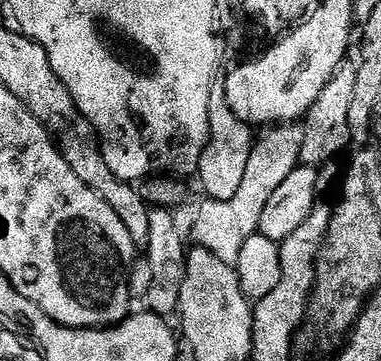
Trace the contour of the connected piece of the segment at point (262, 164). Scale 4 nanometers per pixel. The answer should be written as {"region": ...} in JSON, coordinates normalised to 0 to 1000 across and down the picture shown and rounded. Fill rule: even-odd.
{"region":[[[711,385],[693,407],[672,404],[659,421],[659,443],[633,524],[596,560],[538,554],[522,584],[512,634],[501,640],[504,665],[606,737],[619,737],[651,665],[677,648],[693,584],[711,562],[714,540],[751,501],[764,474],[774,471],[782,438],[785,396],[774,391],[751,396],[743,385]]]}

